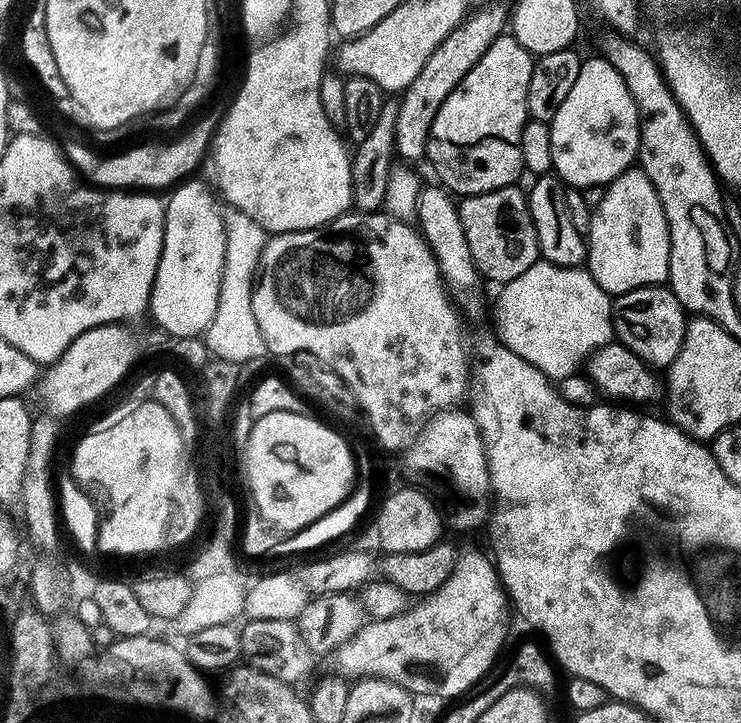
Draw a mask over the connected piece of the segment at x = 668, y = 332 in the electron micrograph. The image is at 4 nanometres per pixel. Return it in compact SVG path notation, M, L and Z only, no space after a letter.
M651 284L615 297L612 300L612 322L614 336L619 343L638 354L638 358L645 360L653 369L664 370L674 362L674 358L678 358L678 350L682 350L689 317L671 288Z

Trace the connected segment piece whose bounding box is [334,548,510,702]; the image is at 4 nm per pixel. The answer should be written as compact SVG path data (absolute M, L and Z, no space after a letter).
M476 548L469 552L461 551L454 574L450 574L450 578L446 578L446 582L442 582L436 592L413 603L394 618L369 619L358 630L358 634L354 634L354 638L350 638L350 642L343 644L335 653L334 659L345 672L341 673L348 678L376 676L380 680L390 680L402 686L412 696L434 694L445 702L455 701L455 696L463 697L471 693L481 683L479 680L491 670L508 636L510 597L500 581L493 557L487 551L484 552Z

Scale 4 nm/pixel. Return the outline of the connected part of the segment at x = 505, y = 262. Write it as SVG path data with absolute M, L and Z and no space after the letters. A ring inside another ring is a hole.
M523 187L499 188L486 194L466 196L458 207L470 254L485 281L493 280L496 286L506 285L541 259L538 230L534 230L534 218Z

